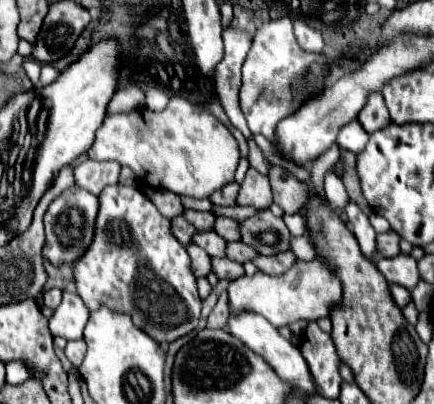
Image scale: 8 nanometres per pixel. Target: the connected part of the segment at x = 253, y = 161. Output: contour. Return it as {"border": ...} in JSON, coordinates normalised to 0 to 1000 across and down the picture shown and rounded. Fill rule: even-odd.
{"border":[[[571,347],[571,361],[576,361],[576,411],[585,416],[585,421],[594,421],[599,431],[618,431],[618,401],[608,396],[608,386],[604,386],[604,376],[599,376],[599,366],[581,351],[581,347]]]}

